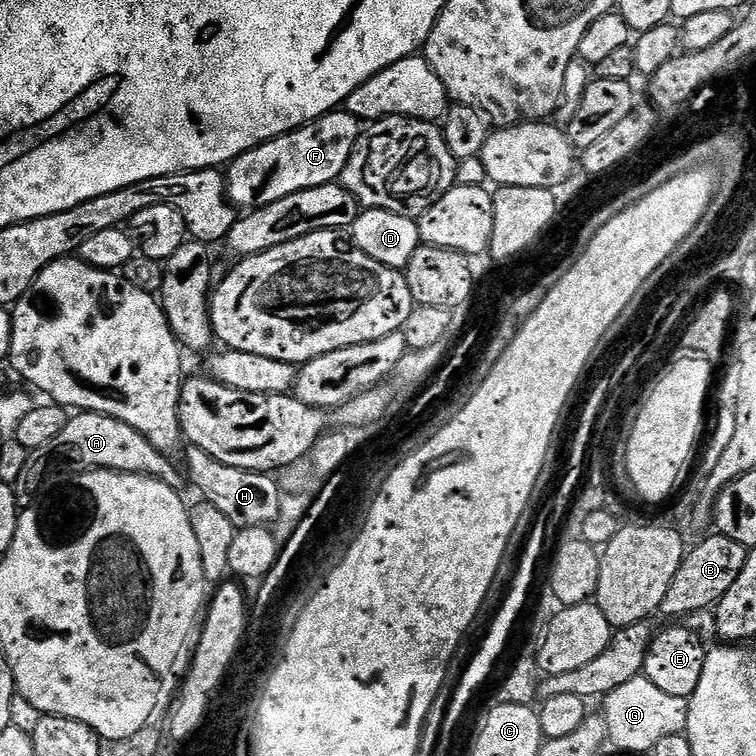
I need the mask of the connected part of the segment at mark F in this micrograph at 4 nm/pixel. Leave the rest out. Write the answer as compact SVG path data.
M347 110L328 112L303 128L287 132L246 154L226 168L228 199L240 210L270 206L278 198L339 181L362 131L362 122Z

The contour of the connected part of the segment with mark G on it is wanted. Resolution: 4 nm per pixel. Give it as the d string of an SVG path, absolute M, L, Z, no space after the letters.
M643 674L630 678L630 682L603 697L603 704L602 715L608 727L608 740L624 752L651 753L659 740L670 738L670 734L681 734L688 726L688 700L658 690L658 686Z

